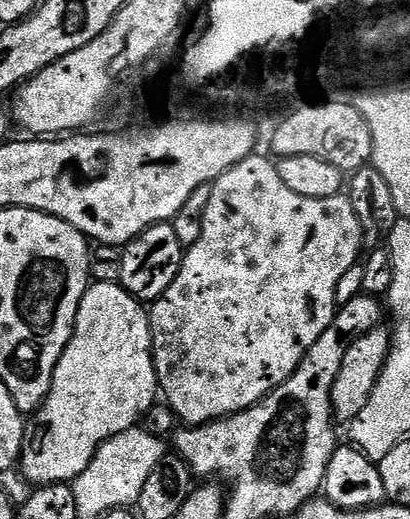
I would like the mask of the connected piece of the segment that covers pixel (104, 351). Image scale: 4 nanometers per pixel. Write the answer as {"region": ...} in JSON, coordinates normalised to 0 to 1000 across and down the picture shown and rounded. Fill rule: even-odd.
{"region":[[[227,541],[222,549],[217,549],[210,565],[200,570],[200,586],[190,593],[190,609],[185,611],[185,630],[176,634],[171,655],[161,663],[161,671],[151,678],[151,686],[132,709],[122,755],[83,800],[88,823],[83,823],[80,829],[76,823],[73,834],[66,838],[59,869],[49,873],[44,906],[73,927],[78,936],[88,940],[129,936],[144,929],[173,933],[190,917],[200,917],[200,909],[210,909],[220,886],[229,886],[229,879],[251,852],[268,848],[278,840],[288,840],[298,832],[324,827],[324,823],[349,807],[354,794],[359,794],[368,782],[383,780],[383,775],[385,746],[380,742],[380,711],[376,709],[376,694],[371,692],[371,649],[366,647],[361,597],[356,595],[354,584],[337,580],[317,563],[307,563],[290,543]]]}

